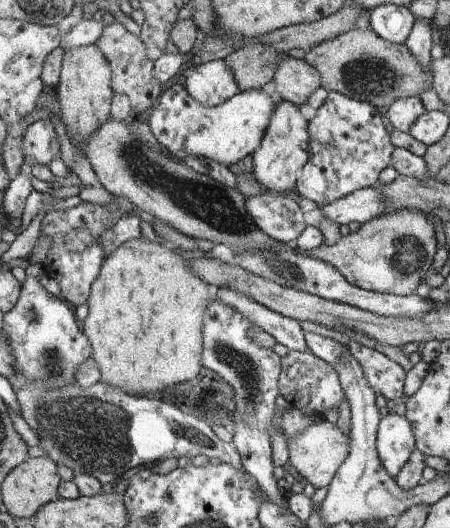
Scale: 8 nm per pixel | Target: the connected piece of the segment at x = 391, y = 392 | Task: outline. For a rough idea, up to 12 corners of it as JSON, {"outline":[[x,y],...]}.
{"outline":[[355,340],[348,351],[360,362],[376,394],[403,397],[400,364]]}

